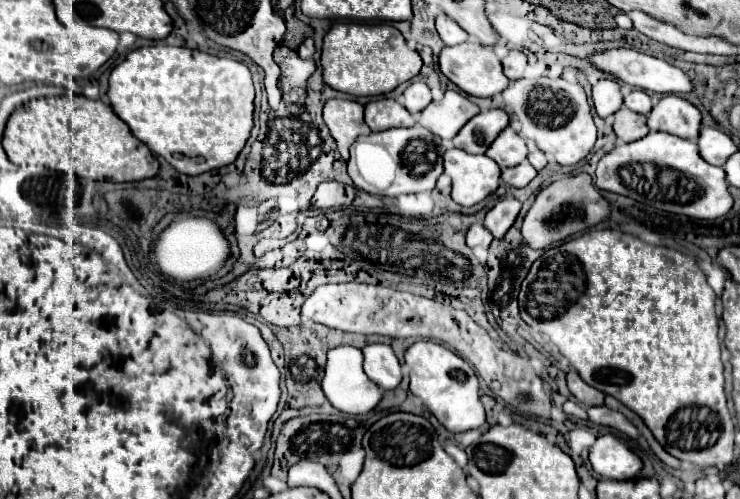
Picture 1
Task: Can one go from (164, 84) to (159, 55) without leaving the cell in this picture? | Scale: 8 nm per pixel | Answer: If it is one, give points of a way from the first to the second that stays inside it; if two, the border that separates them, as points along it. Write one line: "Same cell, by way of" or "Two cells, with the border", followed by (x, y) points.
Same cell, by way of (164, 68)

